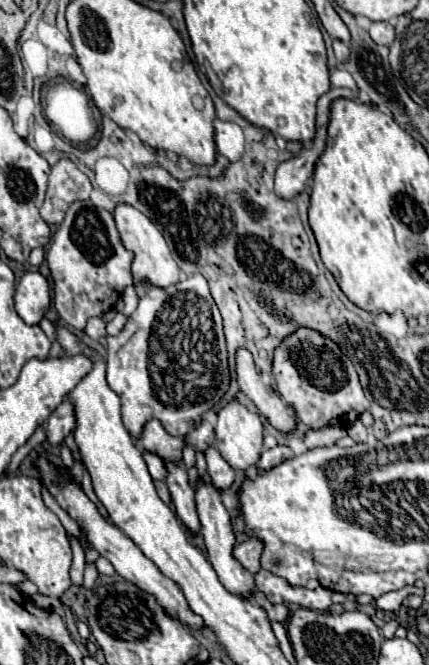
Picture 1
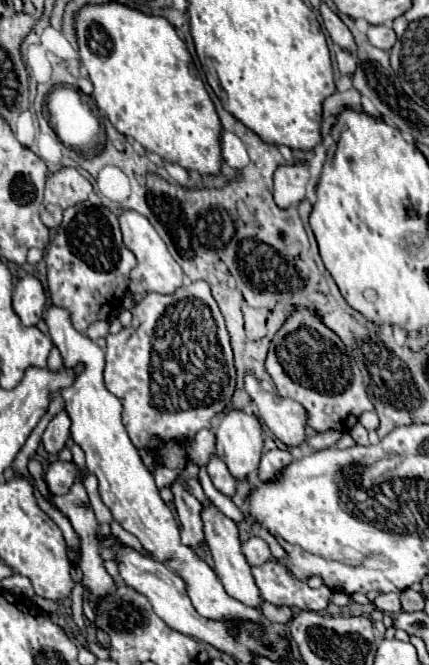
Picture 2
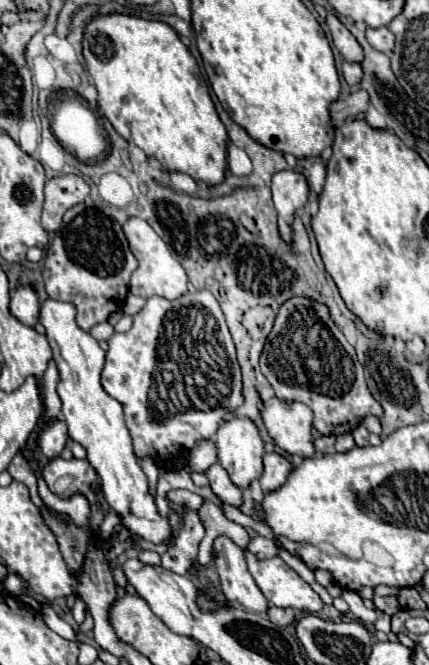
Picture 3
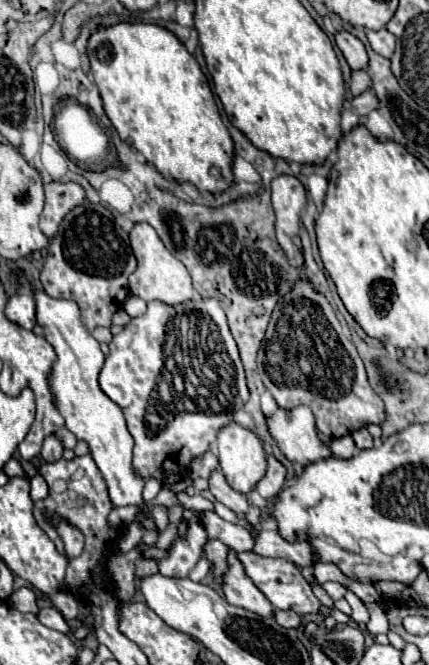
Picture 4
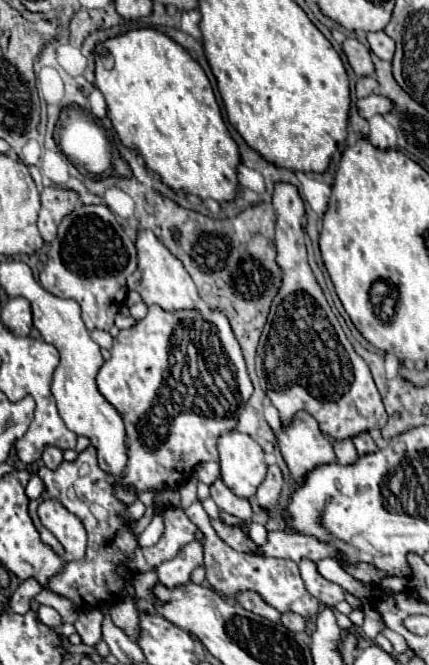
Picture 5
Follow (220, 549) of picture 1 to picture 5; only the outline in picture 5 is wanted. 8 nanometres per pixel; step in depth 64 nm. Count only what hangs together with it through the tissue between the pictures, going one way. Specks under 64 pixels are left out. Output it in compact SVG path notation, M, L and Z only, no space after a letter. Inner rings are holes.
M240 592L240 594L238 594L238 604L240 604L242 608L258 614L258 616L264 616L264 618L272 620L272 622L280 622L280 616L282 616L282 614L280 614L276 608L268 606L266 602L262 602L262 598L260 598L258 594L254 594L254 592Z

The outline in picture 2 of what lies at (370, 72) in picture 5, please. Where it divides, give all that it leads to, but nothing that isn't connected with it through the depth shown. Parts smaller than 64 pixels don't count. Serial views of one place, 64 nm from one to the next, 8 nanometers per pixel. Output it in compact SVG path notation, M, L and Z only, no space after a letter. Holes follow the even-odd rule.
M326 4L320 6L320 14L322 14L324 26L326 26L326 30L328 30L332 42L334 42L338 48L342 48L342 50L346 50L346 52L350 52L350 54L356 54L356 42L354 42L350 30L346 28L346 24L344 24Z

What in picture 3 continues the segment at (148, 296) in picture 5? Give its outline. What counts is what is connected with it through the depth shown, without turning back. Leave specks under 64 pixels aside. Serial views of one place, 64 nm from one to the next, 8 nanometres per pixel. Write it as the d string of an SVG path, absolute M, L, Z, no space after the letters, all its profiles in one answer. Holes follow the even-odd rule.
M130 218L122 228L130 242L130 250L138 260L138 268L130 278L130 292L136 296L142 296L142 298L162 296L166 300L176 300L176 298L184 296L184 292L188 292L188 276L186 276L182 264L172 258L164 240L152 230L152 226L142 218Z

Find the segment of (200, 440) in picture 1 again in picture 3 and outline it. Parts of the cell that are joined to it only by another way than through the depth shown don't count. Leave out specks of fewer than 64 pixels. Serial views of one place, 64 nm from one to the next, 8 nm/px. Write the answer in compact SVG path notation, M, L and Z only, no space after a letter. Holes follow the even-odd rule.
M212 440L200 442L200 446L194 448L194 450L190 450L188 456L186 456L186 464L188 464L190 472L204 474L216 462L218 462L218 456L216 456L216 448L214 448Z

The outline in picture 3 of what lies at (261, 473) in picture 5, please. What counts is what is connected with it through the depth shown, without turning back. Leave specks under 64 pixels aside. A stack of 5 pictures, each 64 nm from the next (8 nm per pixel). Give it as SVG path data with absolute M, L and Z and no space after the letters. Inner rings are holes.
M248 418L228 420L218 428L214 442L218 448L218 462L228 472L230 480L238 488L248 488L264 468L264 442L254 422Z

